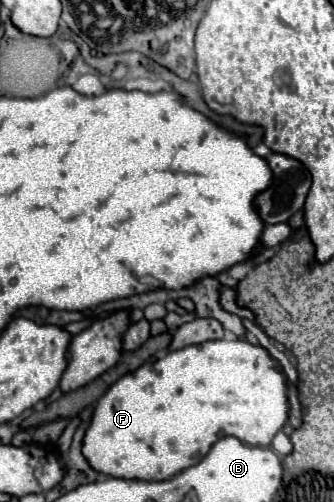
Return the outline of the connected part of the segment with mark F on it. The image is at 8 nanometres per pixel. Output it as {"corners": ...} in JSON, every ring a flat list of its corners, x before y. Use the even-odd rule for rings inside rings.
{"corners":[[219,339,219,341,207,341,207,343,201,343,201,345,189,345,189,347,183,347,179,351,173,351,173,353,167,353,163,359,155,361,155,363,145,363,141,365,139,369,135,369,133,373,127,373,123,377,119,377,109,389,107,393,97,401,95,405,95,411,93,411,93,417,91,417,91,423,85,431,85,437,83,437,83,443,81,443,81,451,83,451,83,457,87,459,87,463,103,473,103,475,111,475,111,477,119,477,119,479,141,479,141,481,163,481,163,479,171,479,173,475,181,473,183,469,191,467,193,463,199,463,201,457,209,451,209,447,221,439,221,437,237,437,241,439,241,443,245,445,269,445,271,439,275,437,275,433,285,425,287,421,287,413,289,413,289,403,287,403,287,385,285,385,285,373,281,371,279,363,259,345,251,345,249,341,245,339,233,339,233,341,225,341,225,339]]}

